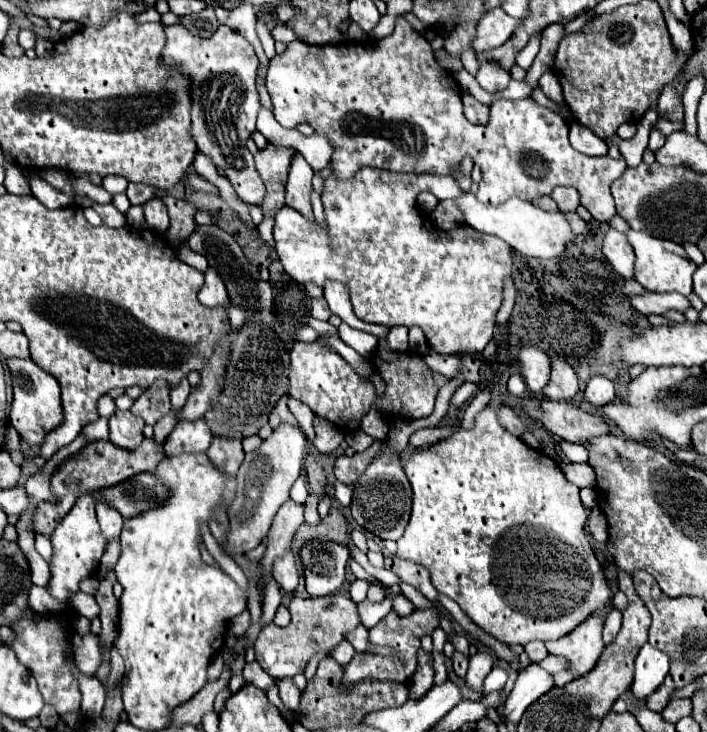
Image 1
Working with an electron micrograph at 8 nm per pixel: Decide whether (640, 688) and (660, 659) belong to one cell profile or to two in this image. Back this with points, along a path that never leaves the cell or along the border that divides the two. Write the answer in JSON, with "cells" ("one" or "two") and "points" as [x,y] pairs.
{"cells":"one","points":[[650,673]]}

